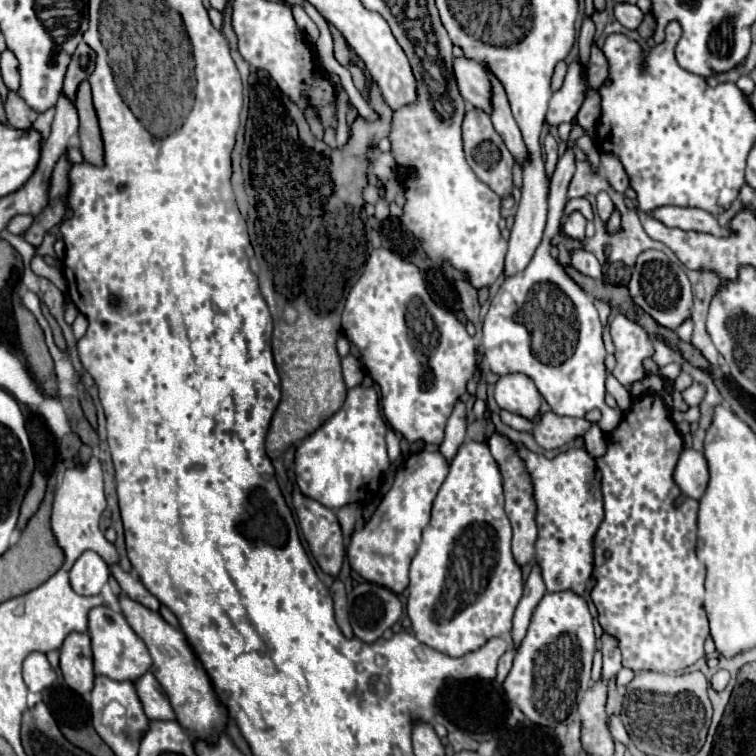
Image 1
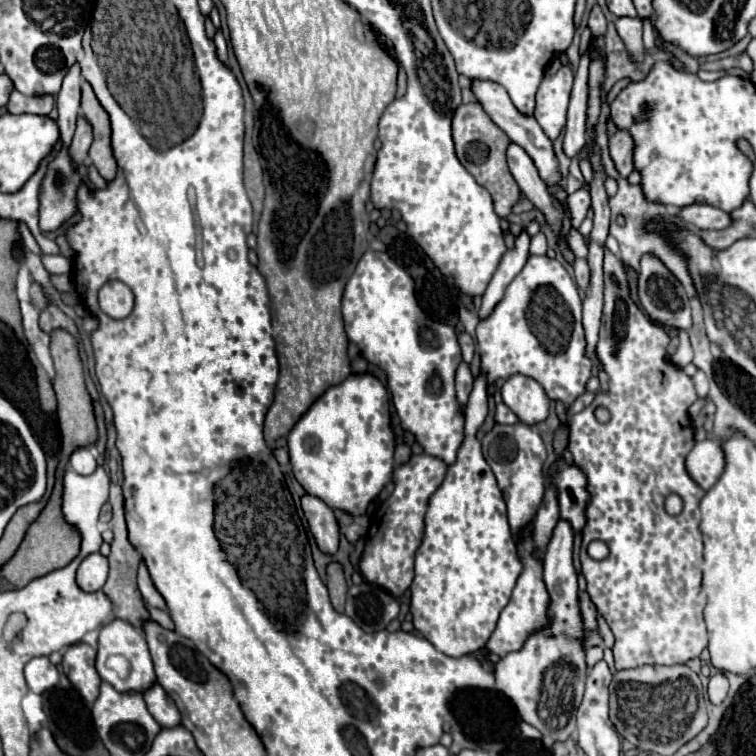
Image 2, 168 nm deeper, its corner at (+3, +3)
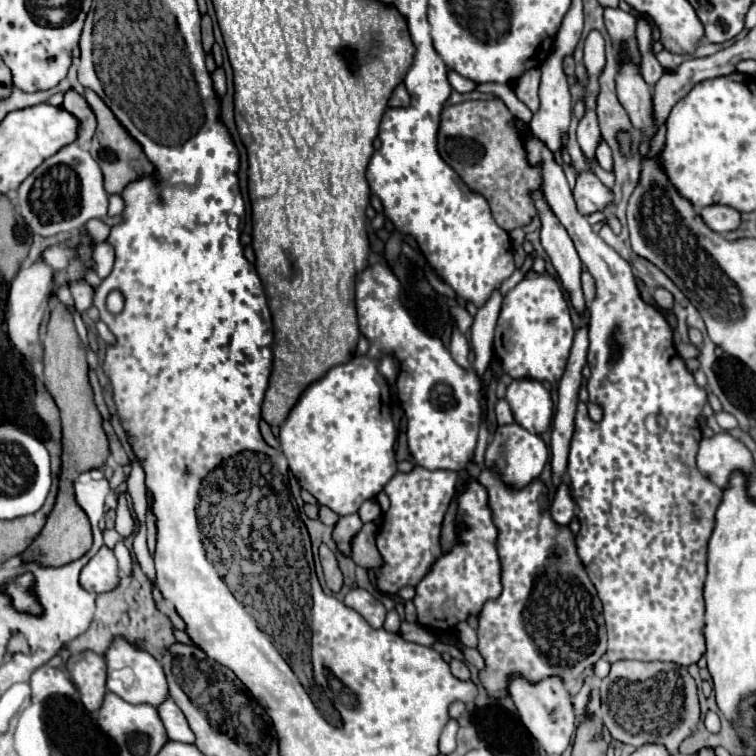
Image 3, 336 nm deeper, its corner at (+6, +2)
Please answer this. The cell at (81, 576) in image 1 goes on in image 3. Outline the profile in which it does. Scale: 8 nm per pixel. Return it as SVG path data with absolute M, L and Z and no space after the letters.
M102 547L80 573L80 585L92 593L104 593L114 589L118 583L118 565L112 549Z

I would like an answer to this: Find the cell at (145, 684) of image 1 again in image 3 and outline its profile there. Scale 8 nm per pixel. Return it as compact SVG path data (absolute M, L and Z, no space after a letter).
M172 699L162 701L162 705L158 705L156 709L158 709L158 715L166 727L168 739L182 741L182 743L194 743L194 733L190 731L184 713L178 709L178 705Z

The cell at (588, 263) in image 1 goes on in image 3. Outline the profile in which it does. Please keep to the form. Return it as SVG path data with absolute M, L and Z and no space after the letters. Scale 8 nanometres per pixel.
M584 271L584 273L582 273L582 291L584 291L586 305L590 305L590 303L592 303L592 299L594 299L596 289L594 289L594 279L590 277L590 273L588 273L588 271Z

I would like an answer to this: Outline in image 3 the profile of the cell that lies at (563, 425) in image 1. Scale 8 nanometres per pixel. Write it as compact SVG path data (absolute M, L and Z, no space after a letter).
M500 399L496 403L496 419L498 419L498 425L514 423L514 417L512 417L512 411L510 411L510 405L506 403L506 399Z

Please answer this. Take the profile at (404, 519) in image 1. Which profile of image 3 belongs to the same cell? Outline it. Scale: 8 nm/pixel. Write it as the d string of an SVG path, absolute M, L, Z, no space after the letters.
M416 465L410 473L396 473L384 487L390 497L390 509L382 513L378 521L376 547L382 555L382 565L376 569L376 587L382 593L396 595L406 585L416 585L426 573L432 561L442 553L440 527L454 497L456 473L454 471L430 471Z

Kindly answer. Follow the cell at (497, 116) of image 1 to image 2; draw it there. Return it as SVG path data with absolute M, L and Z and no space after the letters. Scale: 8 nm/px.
M511 144L507 148L507 162L509 162L509 170L511 170L515 182L519 184L521 192L525 194L525 198L531 200L533 206L543 212L551 232L557 236L557 244L559 244L559 250L561 250L563 258L569 264L573 264L575 262L575 254L567 246L565 236L561 236L563 214L555 208L553 198L549 196L543 180L537 176L537 168L533 168L533 160L529 160L529 156L525 156L525 152L521 152L521 148L517 148L517 144Z

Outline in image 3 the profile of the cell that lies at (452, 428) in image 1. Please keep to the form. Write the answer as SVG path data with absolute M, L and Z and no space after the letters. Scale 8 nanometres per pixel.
M454 329L452 333L452 343L450 343L450 353L452 353L452 359L464 367L464 369L470 369L470 361L468 361L468 353L470 353L470 347L468 347L468 341L466 337Z

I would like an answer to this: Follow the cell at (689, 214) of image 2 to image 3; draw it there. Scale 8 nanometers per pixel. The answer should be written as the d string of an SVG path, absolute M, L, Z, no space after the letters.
M710 205L700 211L702 221L716 233L728 233L740 225L740 213L732 207L724 205Z

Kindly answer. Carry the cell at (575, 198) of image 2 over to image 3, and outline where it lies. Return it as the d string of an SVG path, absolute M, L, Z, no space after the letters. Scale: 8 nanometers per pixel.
M584 171L578 175L576 187L574 187L574 201L576 201L578 213L590 215L594 211L604 211L612 201L612 193L600 183L596 175L592 175L590 171Z

